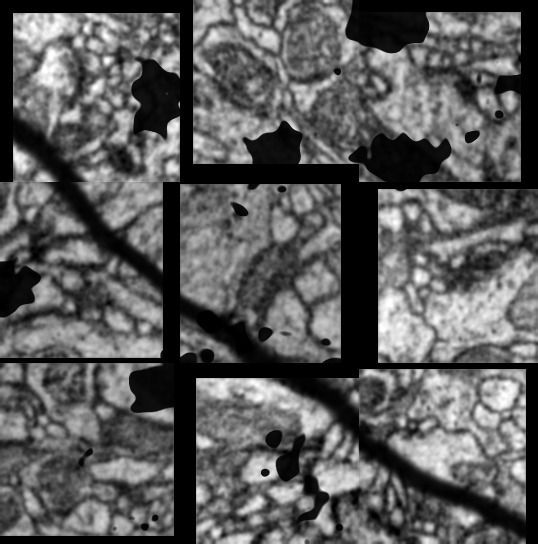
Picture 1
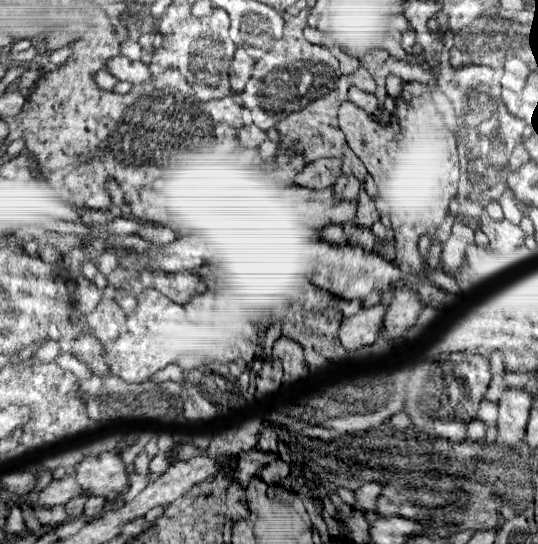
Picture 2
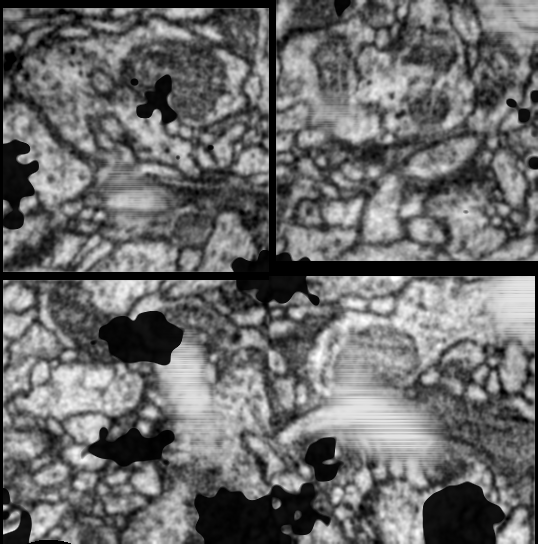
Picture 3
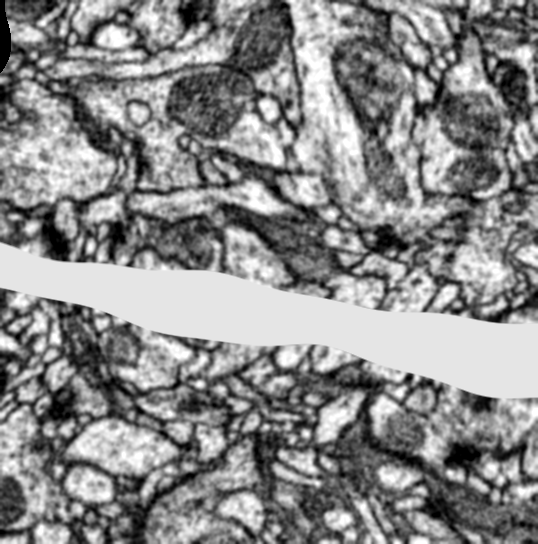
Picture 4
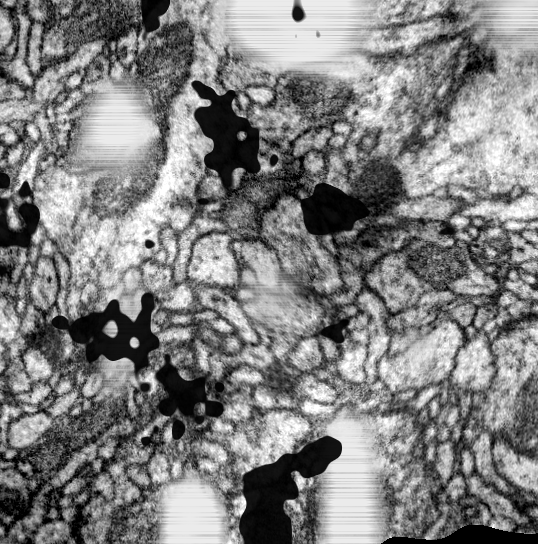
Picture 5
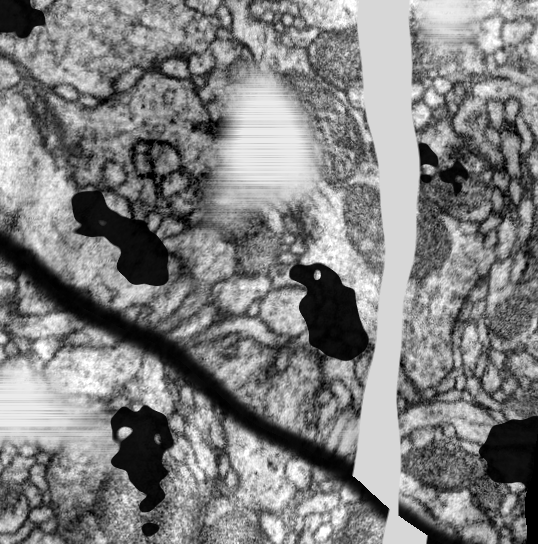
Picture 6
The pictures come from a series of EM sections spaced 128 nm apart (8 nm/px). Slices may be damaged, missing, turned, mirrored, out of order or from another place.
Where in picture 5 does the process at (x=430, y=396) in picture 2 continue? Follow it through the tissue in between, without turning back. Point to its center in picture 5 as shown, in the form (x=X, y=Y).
(x=92, y=385)

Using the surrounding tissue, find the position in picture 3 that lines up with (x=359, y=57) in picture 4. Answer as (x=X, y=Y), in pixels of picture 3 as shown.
(x=327, y=36)

